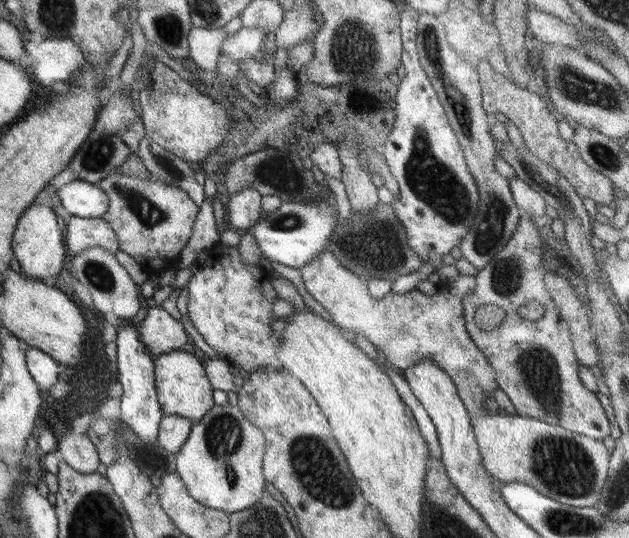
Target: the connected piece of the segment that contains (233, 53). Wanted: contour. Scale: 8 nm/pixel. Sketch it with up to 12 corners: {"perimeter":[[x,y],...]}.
{"perimeter":[[260,27],[227,35],[220,55],[236,63],[258,57],[268,38]]}

